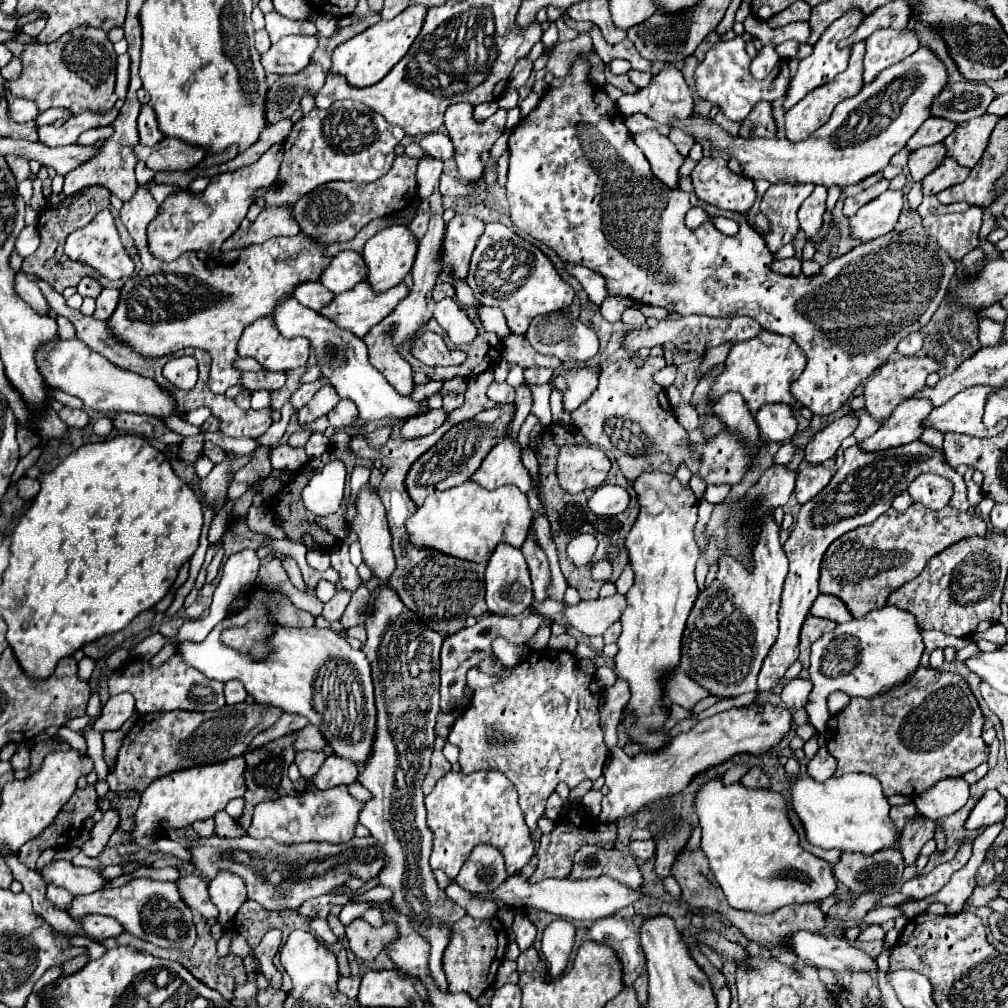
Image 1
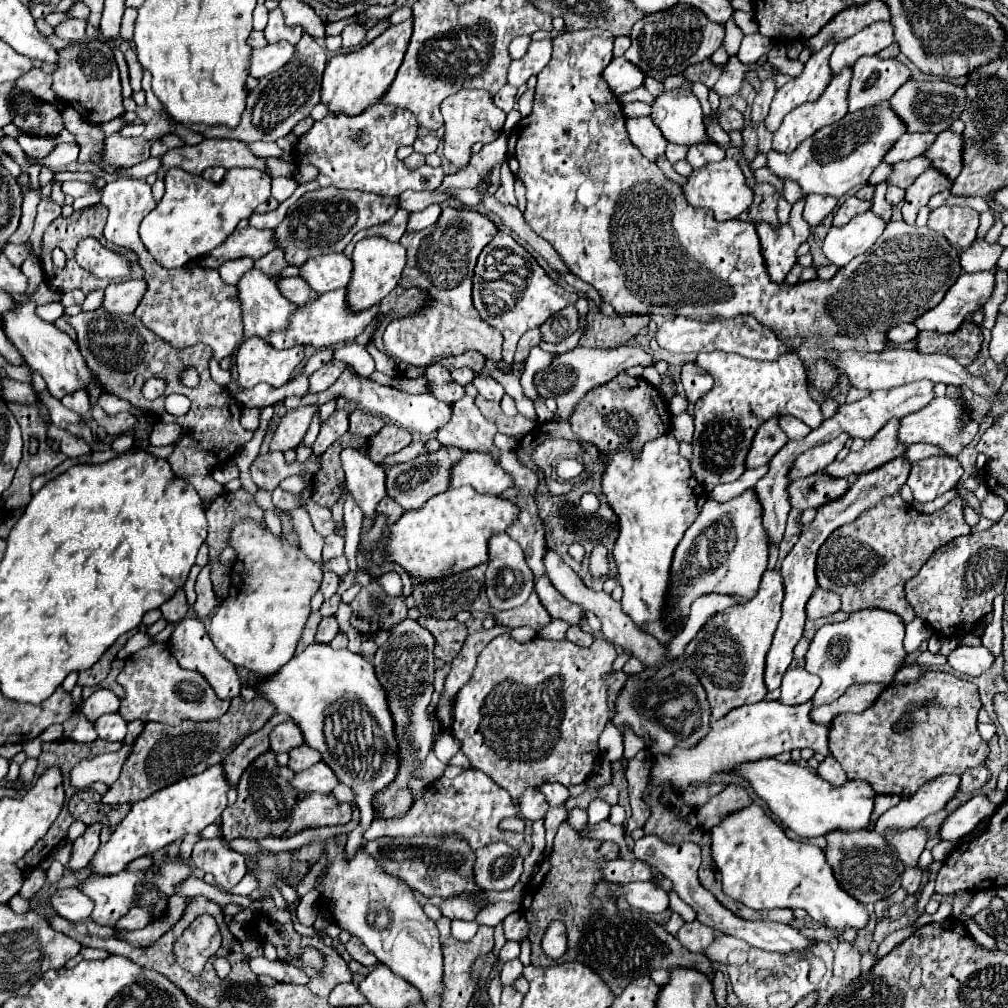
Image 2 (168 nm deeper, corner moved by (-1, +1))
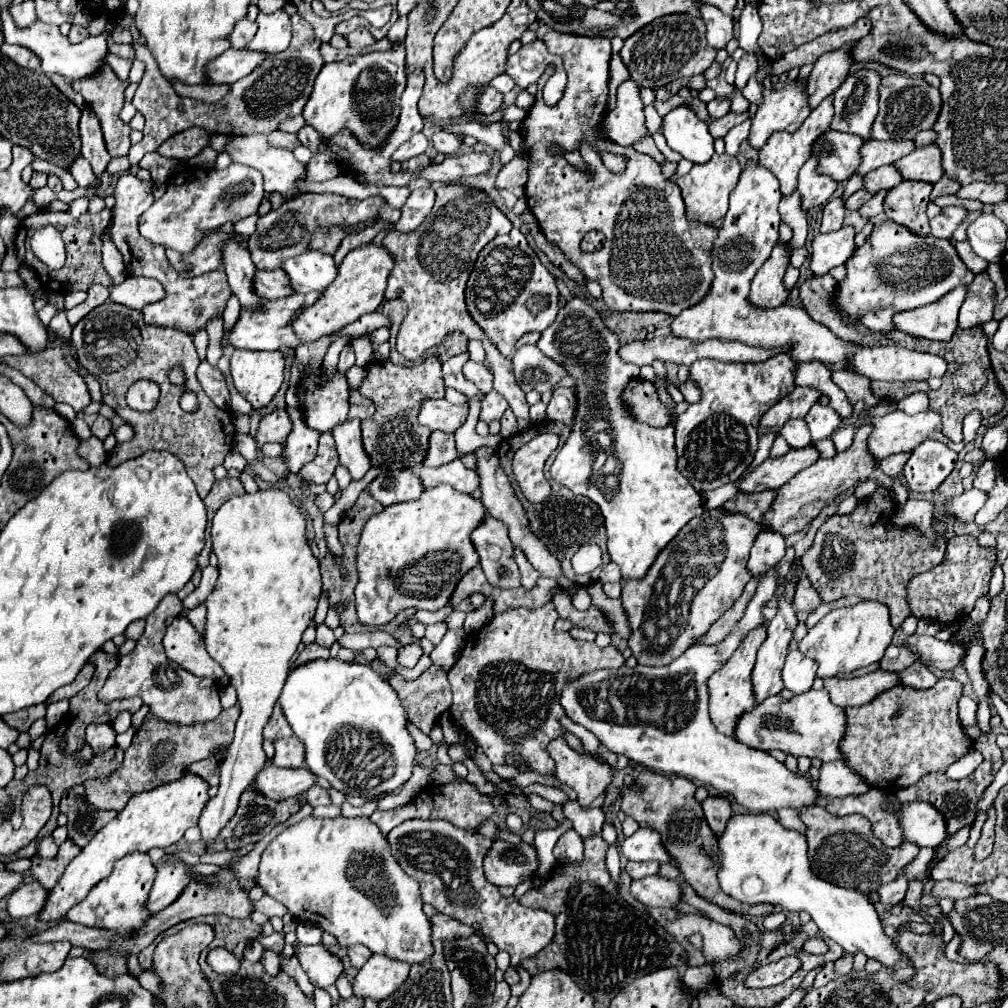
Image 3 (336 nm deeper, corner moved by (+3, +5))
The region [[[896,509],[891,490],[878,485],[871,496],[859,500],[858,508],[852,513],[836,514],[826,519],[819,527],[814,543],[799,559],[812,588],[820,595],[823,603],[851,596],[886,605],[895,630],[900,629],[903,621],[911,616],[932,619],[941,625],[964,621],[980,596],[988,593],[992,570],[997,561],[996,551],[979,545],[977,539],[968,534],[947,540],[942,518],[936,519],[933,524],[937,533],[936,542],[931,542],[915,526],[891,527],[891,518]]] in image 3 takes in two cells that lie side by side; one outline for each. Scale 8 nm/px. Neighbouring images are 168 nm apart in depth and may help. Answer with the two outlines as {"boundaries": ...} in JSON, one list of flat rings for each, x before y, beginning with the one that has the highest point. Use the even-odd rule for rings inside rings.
{"boundaries":[[[878,485,871,496,859,500,858,508,852,513,826,519,819,527,814,543,799,559,803,572,823,603,848,596,878,601,888,608,895,630,901,628,906,618,913,616,907,592,909,581,940,565,947,545,942,518,934,521,937,541,931,542,915,526,891,527,896,509,891,490]],[[963,534,947,540,942,563,927,573,916,575,907,585,913,616,932,619,941,625,964,621,980,596,988,593,996,561,996,551,979,545,972,535]]]}

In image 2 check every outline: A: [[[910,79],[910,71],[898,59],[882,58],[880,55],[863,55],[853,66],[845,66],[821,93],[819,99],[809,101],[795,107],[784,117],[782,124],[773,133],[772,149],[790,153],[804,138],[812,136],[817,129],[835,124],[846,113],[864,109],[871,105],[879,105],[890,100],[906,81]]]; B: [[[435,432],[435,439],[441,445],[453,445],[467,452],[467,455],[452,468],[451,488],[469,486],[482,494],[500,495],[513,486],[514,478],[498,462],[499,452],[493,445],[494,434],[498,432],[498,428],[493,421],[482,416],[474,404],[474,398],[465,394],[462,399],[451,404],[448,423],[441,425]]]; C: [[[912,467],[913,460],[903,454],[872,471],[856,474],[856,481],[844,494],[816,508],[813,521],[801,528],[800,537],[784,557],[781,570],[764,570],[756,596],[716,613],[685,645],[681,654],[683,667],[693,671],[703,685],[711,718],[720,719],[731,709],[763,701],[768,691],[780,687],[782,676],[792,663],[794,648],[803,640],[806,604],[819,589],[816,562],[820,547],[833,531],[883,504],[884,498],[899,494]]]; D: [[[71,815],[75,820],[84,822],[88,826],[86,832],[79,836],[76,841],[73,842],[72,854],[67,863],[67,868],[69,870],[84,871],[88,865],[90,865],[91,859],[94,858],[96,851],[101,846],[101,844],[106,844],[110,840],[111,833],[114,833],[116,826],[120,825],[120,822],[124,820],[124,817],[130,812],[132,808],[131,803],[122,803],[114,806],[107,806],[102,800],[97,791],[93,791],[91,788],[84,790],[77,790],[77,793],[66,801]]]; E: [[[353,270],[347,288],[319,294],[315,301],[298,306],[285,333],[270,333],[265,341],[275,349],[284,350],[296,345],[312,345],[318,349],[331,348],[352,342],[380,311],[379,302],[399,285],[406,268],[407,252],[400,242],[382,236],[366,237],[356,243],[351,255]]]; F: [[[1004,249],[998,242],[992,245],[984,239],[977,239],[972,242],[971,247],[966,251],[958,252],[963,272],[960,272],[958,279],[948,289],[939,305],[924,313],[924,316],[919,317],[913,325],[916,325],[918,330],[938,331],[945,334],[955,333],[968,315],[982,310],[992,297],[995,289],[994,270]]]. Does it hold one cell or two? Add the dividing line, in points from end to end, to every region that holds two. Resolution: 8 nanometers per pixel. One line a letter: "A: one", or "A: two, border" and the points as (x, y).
A: two, border (853, 66), (847, 95), (849, 111)
B: two, border (467, 452), (488, 451), (497, 460)
C: two, border (781, 570), (784, 588), (781, 613), (766, 653), (762, 674), (765, 687), (768, 690)
D: two, border (88, 826), (95, 822), (99, 822), (102, 825), (99, 833), (101, 843)
E: two, border (347, 288), (346, 300), (353, 309), (362, 309), (375, 303), (378, 304)
F: two, border (993, 270), (978, 270), (963, 272)

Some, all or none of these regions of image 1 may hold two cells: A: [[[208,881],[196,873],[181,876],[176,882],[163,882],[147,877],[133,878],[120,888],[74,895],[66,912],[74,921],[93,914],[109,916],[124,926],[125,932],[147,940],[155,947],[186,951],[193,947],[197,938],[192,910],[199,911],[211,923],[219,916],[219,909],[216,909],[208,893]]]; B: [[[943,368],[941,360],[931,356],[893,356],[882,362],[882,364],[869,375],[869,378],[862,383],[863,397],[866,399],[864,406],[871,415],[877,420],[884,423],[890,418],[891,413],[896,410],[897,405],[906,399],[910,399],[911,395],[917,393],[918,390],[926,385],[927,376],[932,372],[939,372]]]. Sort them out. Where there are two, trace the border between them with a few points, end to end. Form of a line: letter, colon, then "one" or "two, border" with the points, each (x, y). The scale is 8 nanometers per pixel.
A: two, border (176, 882), (179, 895), (192, 909)
B: one

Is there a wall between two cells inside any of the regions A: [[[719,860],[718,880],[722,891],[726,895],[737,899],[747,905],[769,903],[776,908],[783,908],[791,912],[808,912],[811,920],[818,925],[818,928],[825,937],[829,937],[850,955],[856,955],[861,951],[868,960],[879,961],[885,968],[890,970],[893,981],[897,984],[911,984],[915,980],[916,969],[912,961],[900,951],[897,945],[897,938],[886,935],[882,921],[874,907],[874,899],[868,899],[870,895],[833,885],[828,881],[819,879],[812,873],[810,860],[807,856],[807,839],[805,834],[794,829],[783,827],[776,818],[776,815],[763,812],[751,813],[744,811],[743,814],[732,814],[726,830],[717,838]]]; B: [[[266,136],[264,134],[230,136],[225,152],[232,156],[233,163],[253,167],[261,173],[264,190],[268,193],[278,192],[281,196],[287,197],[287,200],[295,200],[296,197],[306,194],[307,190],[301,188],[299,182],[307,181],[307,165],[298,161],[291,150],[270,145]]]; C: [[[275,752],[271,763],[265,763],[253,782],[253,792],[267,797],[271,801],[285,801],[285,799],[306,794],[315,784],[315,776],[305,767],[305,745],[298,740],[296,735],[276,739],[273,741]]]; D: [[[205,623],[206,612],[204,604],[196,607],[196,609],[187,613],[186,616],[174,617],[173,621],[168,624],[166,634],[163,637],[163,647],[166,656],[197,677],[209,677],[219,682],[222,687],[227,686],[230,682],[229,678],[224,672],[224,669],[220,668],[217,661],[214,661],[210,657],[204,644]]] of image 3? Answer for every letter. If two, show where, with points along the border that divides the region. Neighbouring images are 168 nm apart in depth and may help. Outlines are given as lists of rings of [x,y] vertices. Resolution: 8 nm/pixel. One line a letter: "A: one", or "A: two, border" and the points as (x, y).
A: one
B: one
C: two, border (270, 763), (283, 768), (304, 767)
D: two, border (185, 616), (194, 627), (202, 638)

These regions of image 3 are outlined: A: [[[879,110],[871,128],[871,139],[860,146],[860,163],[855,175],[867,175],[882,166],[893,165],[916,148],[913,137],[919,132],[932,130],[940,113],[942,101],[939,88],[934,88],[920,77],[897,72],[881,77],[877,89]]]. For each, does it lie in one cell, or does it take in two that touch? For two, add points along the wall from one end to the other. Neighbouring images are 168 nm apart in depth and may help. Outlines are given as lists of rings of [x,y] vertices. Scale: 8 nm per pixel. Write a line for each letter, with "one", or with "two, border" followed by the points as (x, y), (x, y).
A: two, border (871, 138), (878, 140), (912, 140)

